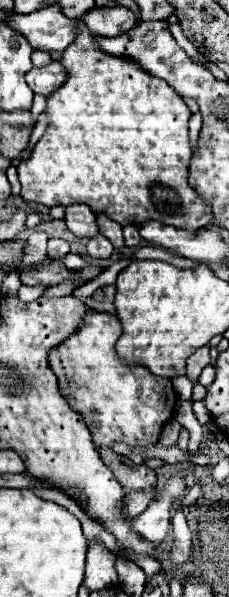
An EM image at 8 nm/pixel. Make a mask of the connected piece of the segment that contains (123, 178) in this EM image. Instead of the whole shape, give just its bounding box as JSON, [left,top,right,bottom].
[17,22,213,232]

